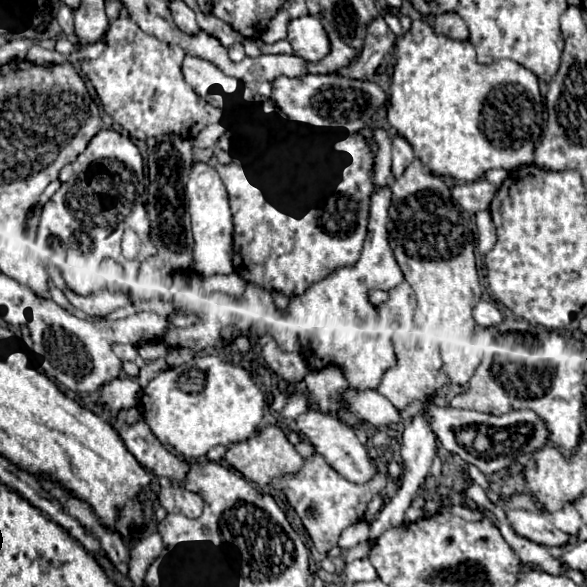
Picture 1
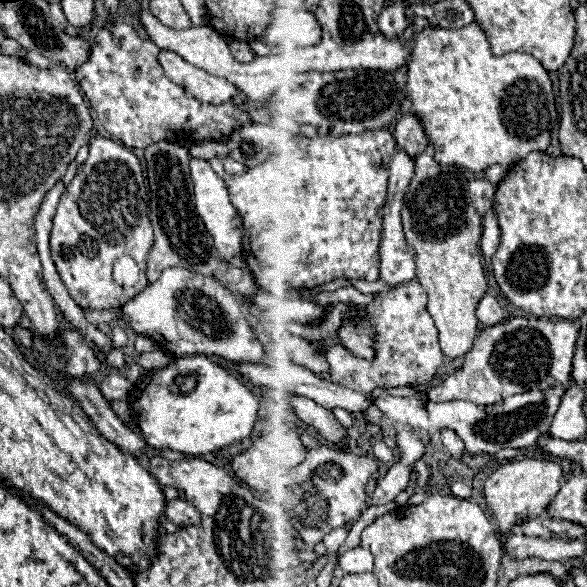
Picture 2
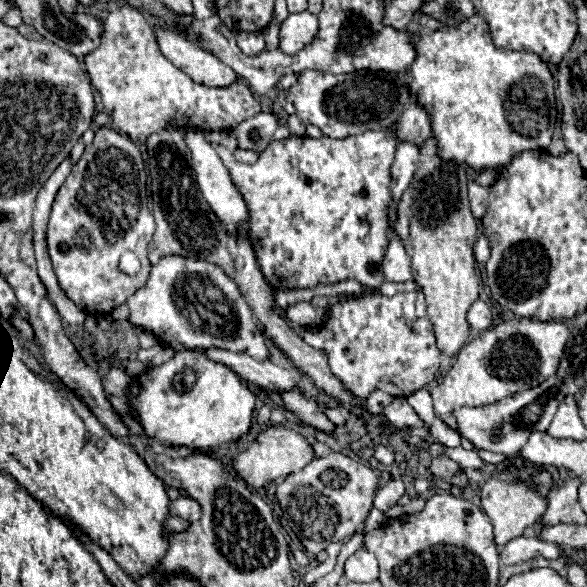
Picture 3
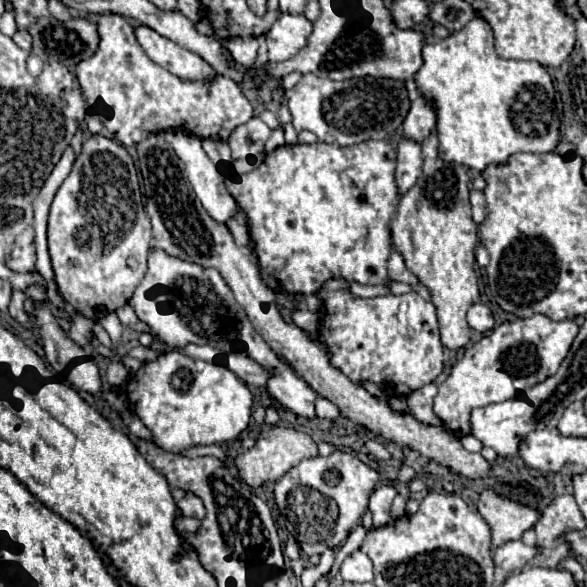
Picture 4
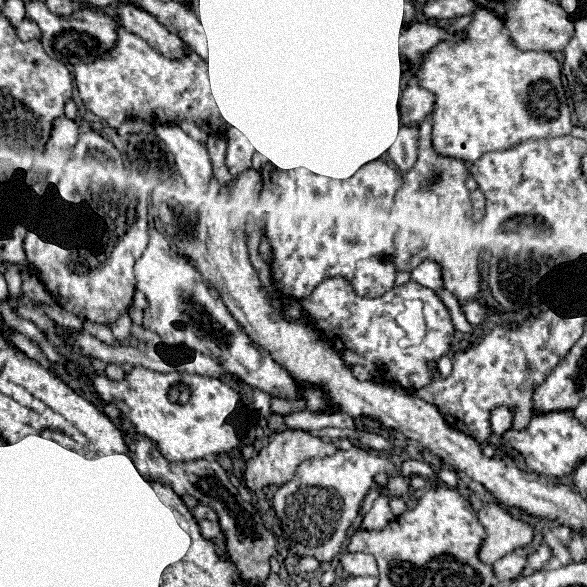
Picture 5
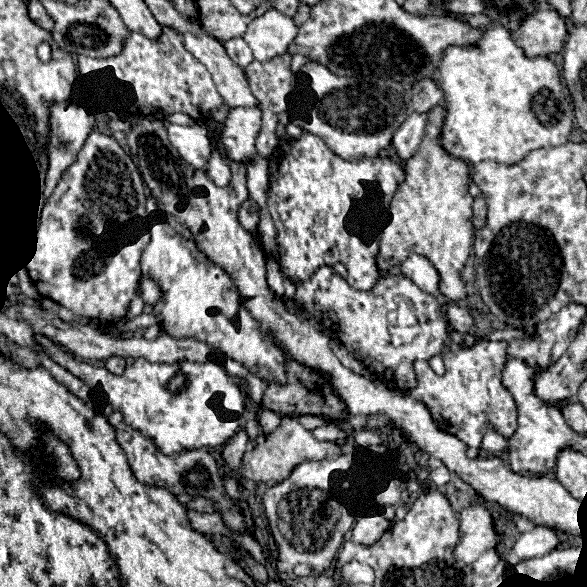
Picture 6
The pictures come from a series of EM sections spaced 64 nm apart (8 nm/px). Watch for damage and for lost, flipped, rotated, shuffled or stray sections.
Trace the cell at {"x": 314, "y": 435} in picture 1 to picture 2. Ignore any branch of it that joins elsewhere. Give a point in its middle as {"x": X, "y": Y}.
{"x": 329, "y": 427}

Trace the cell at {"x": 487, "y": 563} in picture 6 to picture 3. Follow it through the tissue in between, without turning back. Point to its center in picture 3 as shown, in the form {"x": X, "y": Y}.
{"x": 520, "y": 549}

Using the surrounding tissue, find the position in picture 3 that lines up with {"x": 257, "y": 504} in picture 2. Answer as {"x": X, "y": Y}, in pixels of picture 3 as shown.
{"x": 254, "y": 500}

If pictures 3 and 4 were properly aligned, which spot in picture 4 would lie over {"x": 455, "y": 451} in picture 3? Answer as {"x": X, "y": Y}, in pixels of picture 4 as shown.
{"x": 456, "y": 452}

